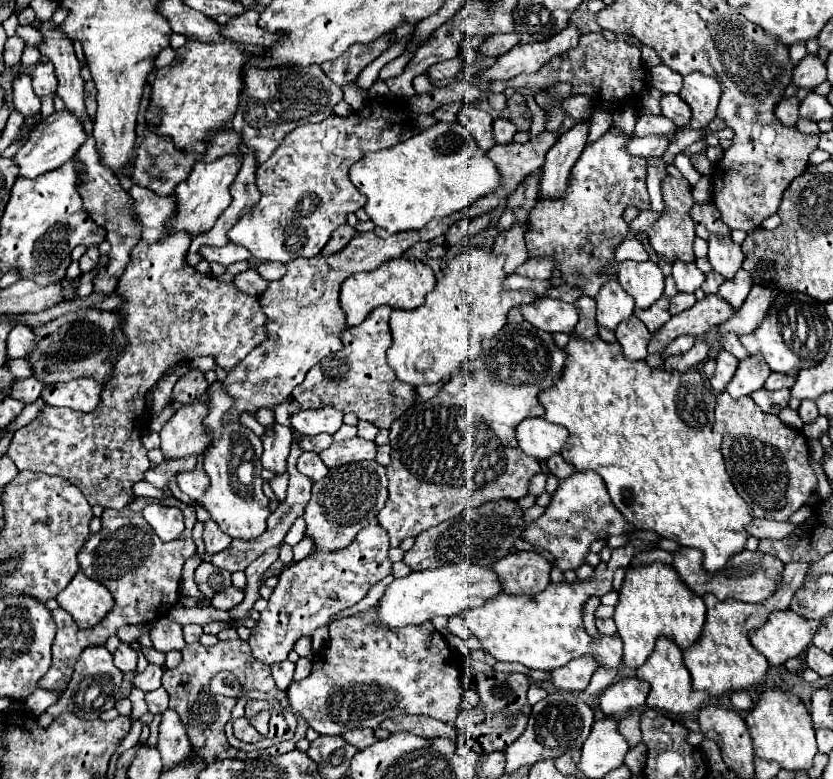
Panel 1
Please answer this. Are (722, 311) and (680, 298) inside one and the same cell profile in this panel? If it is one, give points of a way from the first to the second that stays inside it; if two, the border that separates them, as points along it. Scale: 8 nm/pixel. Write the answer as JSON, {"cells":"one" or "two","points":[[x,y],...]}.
{"cells":"two","points":[[672,316],[681,314],[683,311],[689,310],[698,301]]}

